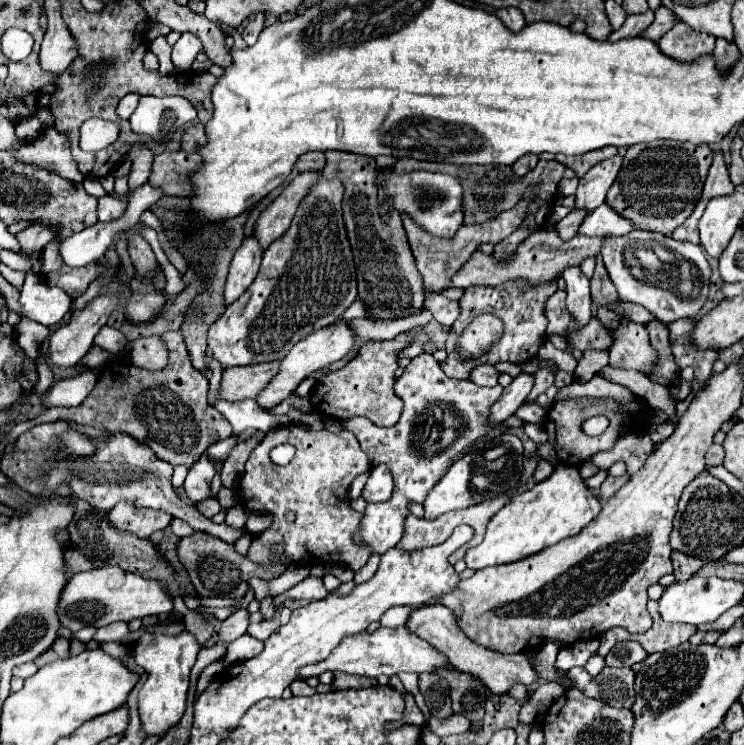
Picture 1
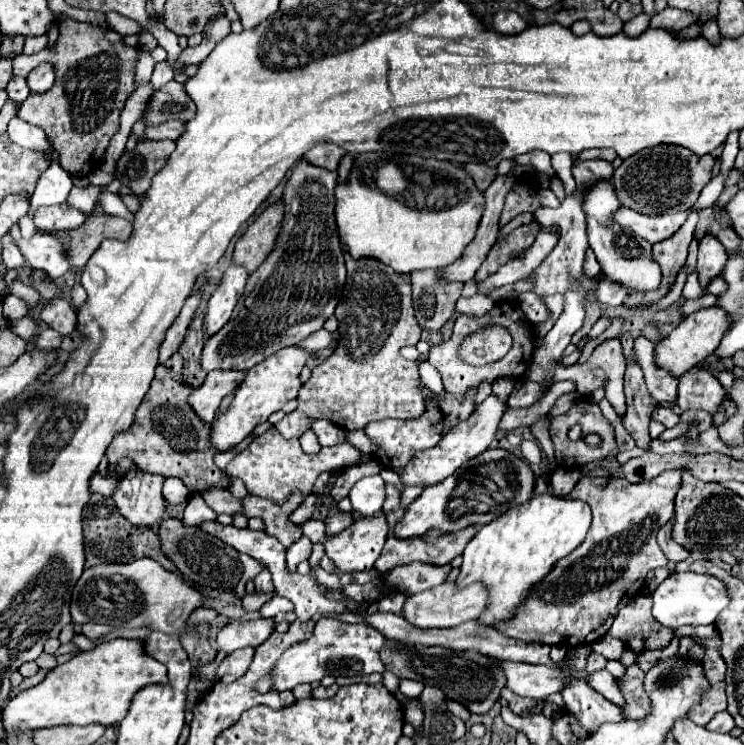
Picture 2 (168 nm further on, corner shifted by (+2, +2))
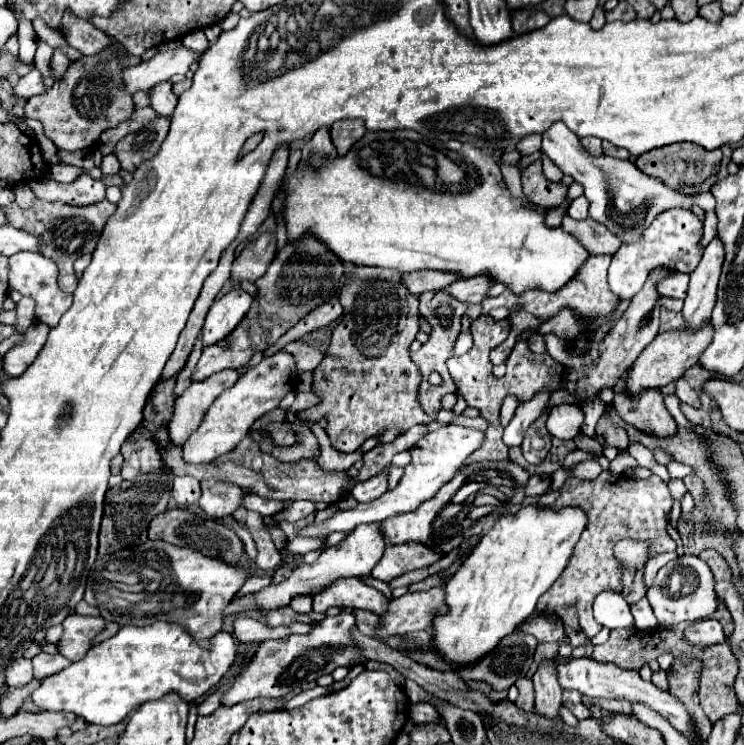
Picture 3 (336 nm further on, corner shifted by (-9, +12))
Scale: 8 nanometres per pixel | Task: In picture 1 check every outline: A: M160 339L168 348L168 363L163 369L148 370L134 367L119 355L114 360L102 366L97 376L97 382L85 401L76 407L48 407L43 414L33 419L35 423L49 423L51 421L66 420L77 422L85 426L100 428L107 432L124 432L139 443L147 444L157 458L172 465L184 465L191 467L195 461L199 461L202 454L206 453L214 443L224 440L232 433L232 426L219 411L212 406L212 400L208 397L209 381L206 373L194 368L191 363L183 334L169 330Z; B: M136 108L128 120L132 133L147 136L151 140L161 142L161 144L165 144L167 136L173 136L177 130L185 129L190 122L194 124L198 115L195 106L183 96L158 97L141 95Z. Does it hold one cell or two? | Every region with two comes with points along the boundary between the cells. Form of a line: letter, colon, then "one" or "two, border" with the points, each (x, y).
A: one
B: one

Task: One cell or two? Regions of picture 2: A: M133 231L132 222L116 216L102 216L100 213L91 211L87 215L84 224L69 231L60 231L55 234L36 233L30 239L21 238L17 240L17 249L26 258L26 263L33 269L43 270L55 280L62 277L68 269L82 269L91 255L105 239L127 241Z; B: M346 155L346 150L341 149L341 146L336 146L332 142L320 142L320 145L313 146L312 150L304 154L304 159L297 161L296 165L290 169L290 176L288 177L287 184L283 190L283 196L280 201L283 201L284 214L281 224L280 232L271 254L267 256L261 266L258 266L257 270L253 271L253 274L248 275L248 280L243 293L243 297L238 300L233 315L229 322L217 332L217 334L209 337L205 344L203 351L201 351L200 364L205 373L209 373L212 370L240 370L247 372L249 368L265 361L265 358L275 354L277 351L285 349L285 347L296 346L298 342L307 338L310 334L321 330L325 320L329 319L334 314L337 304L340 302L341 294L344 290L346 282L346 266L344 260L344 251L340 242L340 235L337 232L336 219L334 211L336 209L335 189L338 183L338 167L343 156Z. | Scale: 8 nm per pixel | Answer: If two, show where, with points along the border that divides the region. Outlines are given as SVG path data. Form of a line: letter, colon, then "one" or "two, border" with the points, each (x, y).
A: two, border (55, 234), (65, 240), (68, 251), (66, 258), (70, 268)
B: two, border (303, 160), (320, 167), (337, 171)

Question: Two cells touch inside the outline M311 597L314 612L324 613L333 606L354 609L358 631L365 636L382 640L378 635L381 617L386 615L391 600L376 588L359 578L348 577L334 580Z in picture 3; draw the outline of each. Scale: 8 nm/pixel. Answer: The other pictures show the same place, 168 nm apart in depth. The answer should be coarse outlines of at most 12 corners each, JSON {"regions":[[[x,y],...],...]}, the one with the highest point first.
{"regions":[[[355,577],[311,597],[314,612],[337,606],[386,615],[391,602]],[[354,609],[356,626],[365,636],[382,640],[381,616]]]}

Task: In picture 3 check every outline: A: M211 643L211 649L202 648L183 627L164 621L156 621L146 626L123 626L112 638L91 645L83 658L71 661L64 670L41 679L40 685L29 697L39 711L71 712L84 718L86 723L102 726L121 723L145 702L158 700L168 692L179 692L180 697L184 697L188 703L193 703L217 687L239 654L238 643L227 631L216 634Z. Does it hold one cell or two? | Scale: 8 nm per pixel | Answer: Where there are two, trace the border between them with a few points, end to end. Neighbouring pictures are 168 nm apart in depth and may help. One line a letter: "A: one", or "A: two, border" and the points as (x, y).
A: one

